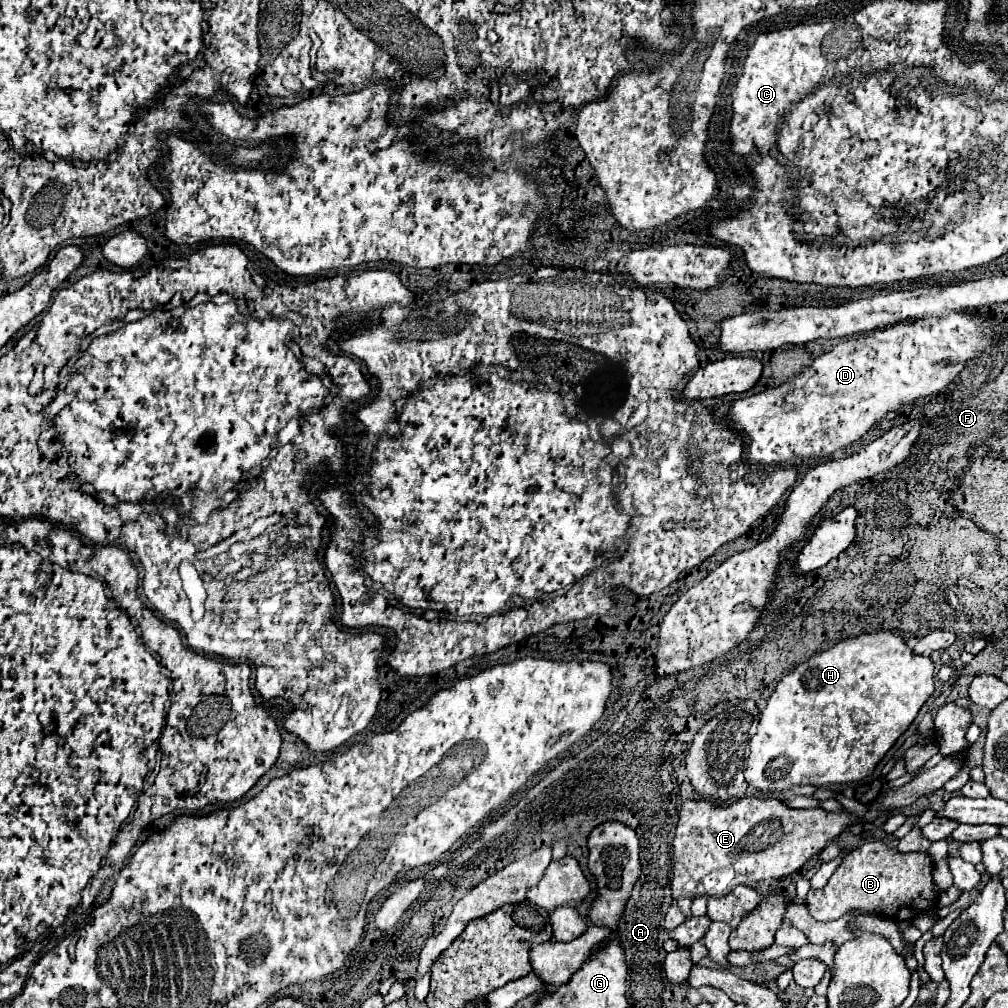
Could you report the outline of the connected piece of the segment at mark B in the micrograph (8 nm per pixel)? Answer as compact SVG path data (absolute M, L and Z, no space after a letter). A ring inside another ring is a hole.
M884 840L864 842L842 858L824 890L810 890L806 898L810 914L818 920L838 920L840 916L858 910L860 914L876 914L896 922L912 920L916 914L934 908L942 894L932 878L934 862L926 856L926 852L896 852L896 848L890 848Z

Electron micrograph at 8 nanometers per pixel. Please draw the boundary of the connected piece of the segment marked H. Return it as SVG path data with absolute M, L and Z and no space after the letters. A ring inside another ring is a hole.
M876 632L848 638L822 654L802 662L786 674L760 714L758 732L750 740L746 782L760 794L786 792L794 784L826 788L830 784L860 782L874 772L884 754L914 722L922 704L934 692L934 664L914 654L898 634Z

